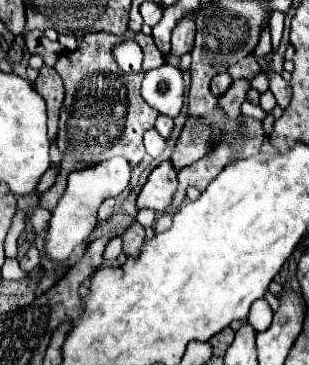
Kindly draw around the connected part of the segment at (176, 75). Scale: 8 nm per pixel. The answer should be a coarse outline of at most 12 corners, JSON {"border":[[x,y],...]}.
{"border":[[179,68],[145,72],[141,96],[157,112],[177,118],[185,84]]}

